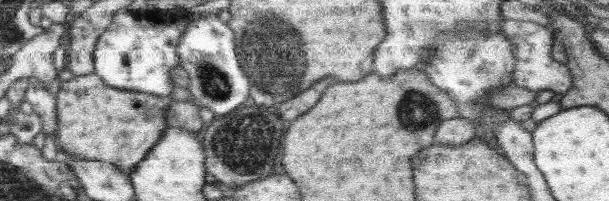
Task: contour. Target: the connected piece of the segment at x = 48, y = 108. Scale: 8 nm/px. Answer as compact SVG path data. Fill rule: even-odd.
M30 85L25 93L24 101L29 102L34 113L41 117L42 132L56 139L57 127L59 127L56 95L50 93L49 90Z

